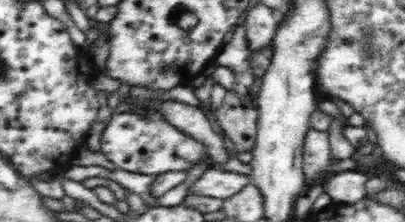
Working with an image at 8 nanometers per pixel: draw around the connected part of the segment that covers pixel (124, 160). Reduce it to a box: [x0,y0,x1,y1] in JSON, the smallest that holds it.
[100,110,208,175]

